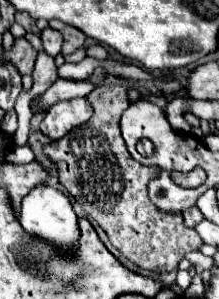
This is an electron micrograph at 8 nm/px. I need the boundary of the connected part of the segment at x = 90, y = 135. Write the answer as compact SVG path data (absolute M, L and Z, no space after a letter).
M100 85L88 99L92 101L94 117L60 141L48 143L44 155L54 163L60 185L98 221L110 243L124 257L154 273L174 271L188 251L200 249L202 239L184 225L180 213L162 213L148 199L146 185L156 177L156 169L134 161L120 133L120 115L130 105L128 89L124 85Z

